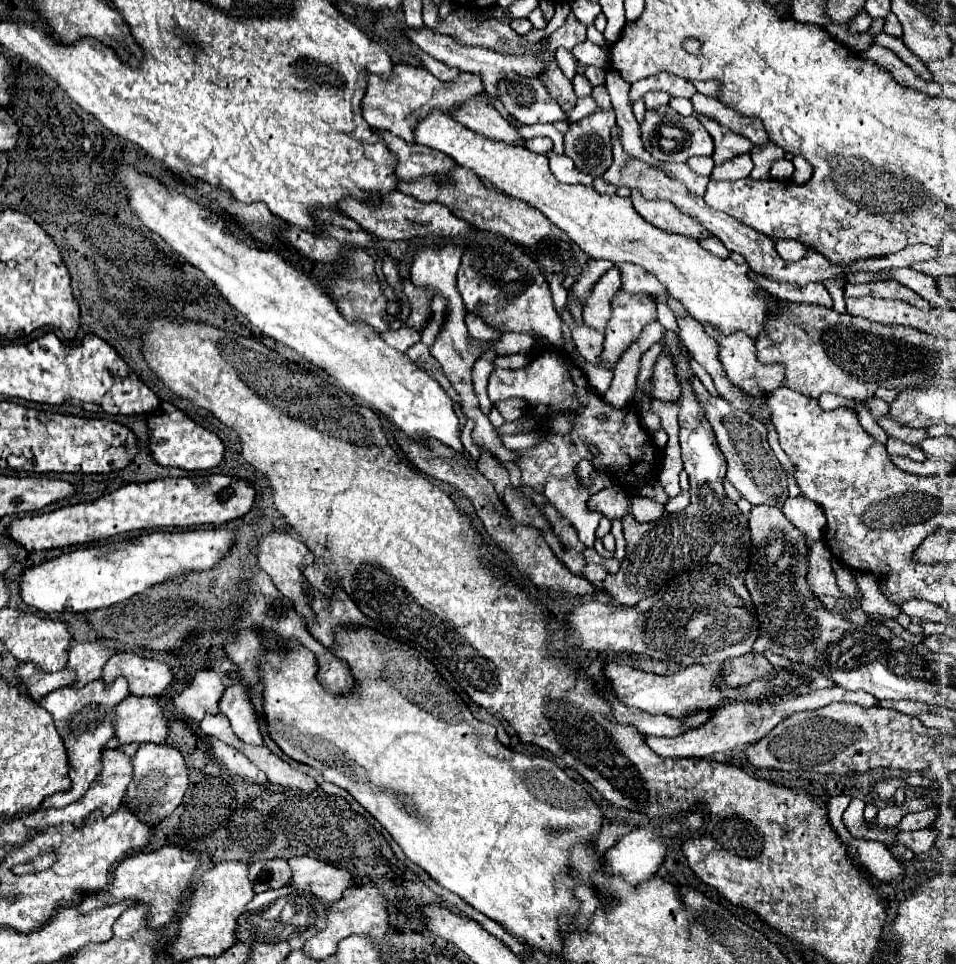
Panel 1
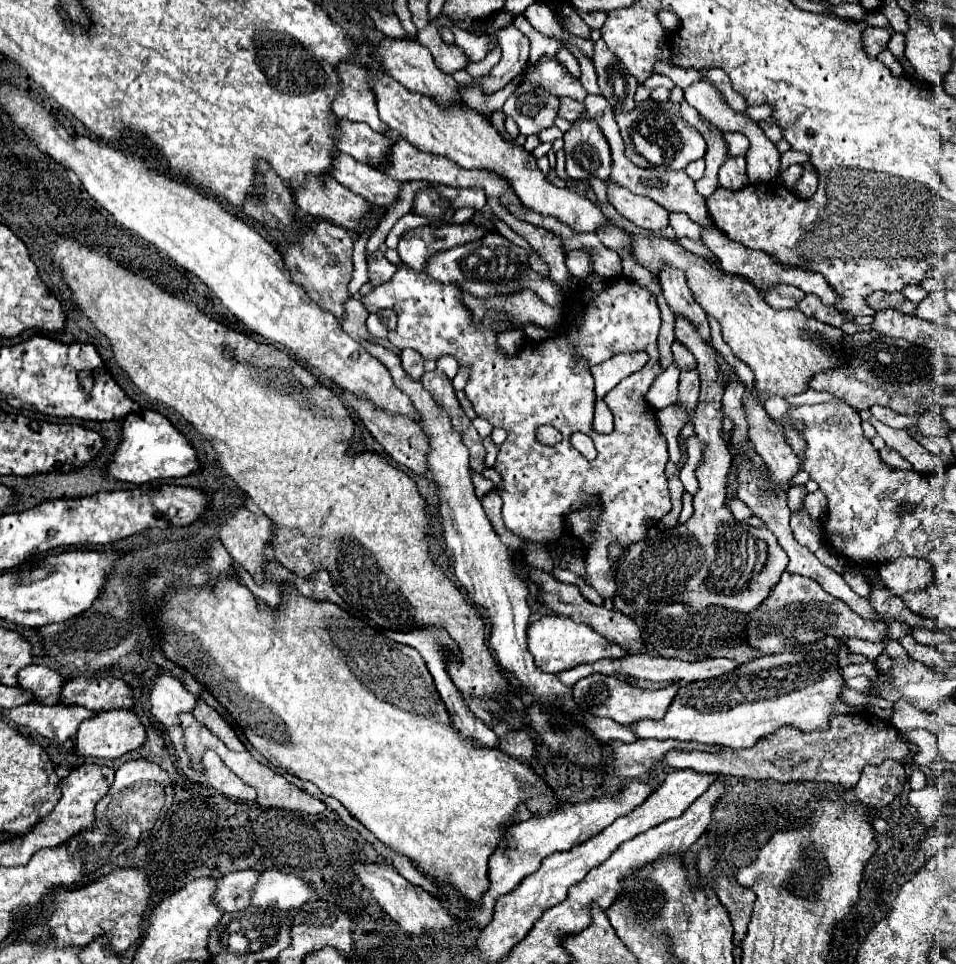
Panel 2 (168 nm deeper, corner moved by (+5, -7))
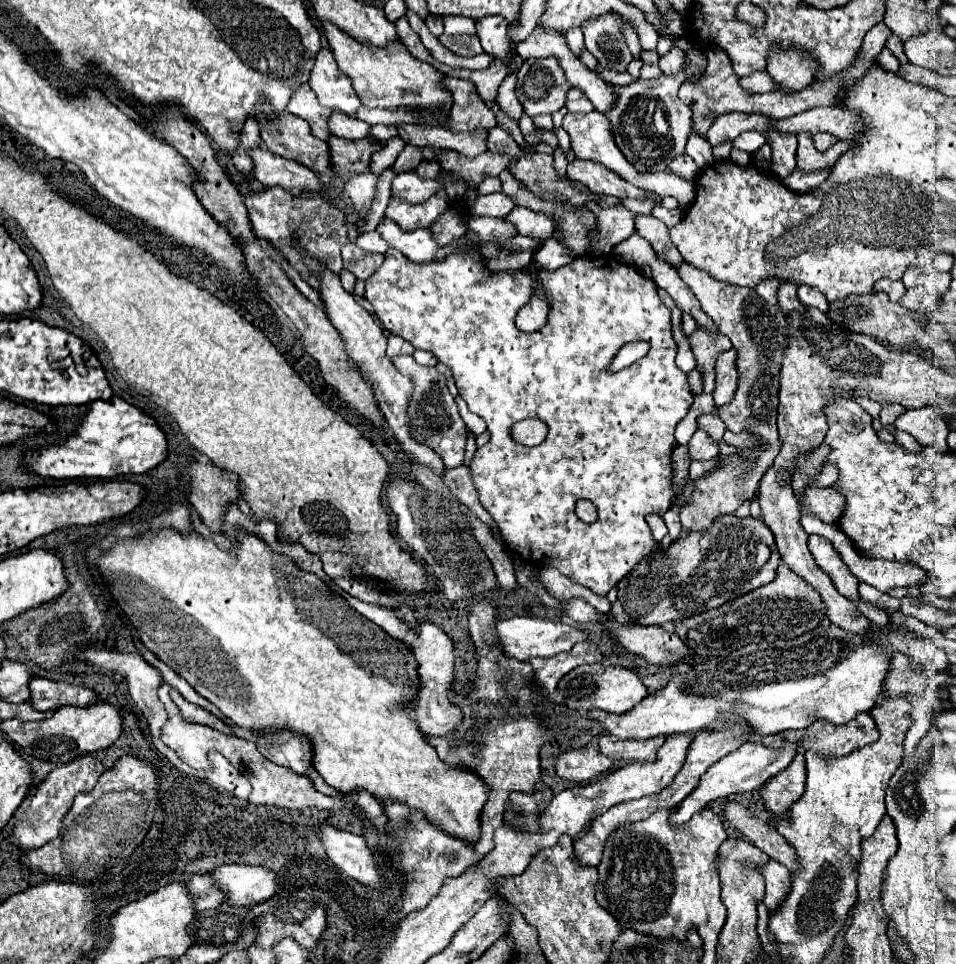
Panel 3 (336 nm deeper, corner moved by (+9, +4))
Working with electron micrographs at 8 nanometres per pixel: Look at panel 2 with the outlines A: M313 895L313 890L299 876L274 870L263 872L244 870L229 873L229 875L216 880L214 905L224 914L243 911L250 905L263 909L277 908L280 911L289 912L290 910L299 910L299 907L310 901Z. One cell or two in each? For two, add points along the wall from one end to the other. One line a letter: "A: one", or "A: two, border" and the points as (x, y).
A: two, border (260, 872), (251, 888), (250, 904)

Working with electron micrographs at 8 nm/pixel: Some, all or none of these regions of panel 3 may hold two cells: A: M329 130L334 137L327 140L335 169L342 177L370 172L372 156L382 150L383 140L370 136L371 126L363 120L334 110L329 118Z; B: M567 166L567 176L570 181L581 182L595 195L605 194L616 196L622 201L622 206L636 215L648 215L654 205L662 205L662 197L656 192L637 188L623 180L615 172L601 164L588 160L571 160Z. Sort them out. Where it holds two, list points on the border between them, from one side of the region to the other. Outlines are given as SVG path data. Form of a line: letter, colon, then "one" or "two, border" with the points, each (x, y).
A: two, border (368, 135), (356, 139), (334, 136)
B: two, border (621, 200), (625, 197), (648, 198), (654, 204)

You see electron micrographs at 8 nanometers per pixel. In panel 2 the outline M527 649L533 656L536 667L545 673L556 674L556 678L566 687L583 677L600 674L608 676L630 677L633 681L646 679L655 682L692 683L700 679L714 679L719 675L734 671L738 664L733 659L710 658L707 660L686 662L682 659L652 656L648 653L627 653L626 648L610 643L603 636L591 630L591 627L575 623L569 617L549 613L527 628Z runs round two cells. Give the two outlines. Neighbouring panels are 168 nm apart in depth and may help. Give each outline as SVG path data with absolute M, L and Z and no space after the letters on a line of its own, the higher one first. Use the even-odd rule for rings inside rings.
M549 613L527 628L527 649L533 656L536 667L545 673L562 673L584 663L595 663L601 659L619 659L626 655L626 648L610 643L603 636L591 630L591 627L575 623L569 617Z
M626 653L619 659L601 659L595 663L584 663L573 667L568 671L556 673L556 678L563 682L566 687L572 687L574 683L583 677L589 675L600 674L608 676L620 676L621 678L630 677L633 681L637 679L646 679L655 682L671 682L671 683L692 683L692 681L700 681L700 679L714 679L719 675L727 674L729 671L734 671L738 664L733 659L728 658L710 658L707 660L686 662L682 659L667 658L660 656L652 656L648 653Z

